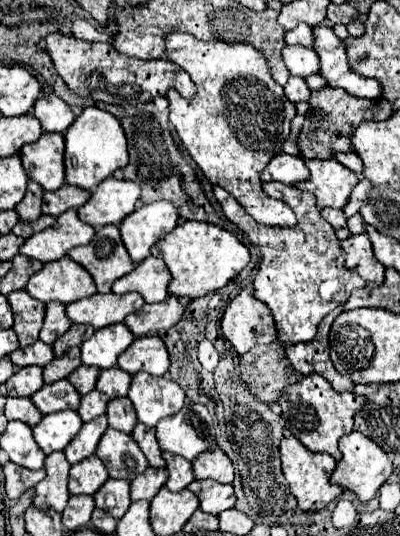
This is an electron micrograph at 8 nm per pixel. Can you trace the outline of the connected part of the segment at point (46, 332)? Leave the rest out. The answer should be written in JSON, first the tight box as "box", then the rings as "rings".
{"box":[40,302,72,344],"rings":[[[48,302],[46,304],[44,326],[40,330],[40,340],[46,342],[46,344],[54,344],[54,340],[58,336],[62,336],[70,326],[72,326],[72,322],[64,314],[64,304],[60,304],[60,302]]]}

